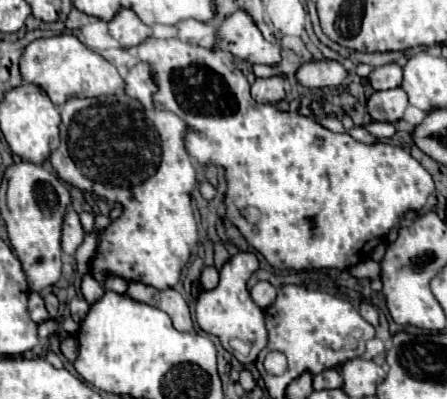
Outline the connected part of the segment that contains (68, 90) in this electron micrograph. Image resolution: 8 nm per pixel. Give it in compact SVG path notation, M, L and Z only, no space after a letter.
M58 35L32 41L20 59L20 73L26 83L34 83L46 91L54 105L64 105L70 97L98 97L122 89L124 81L116 67L102 55L84 47L74 35Z

